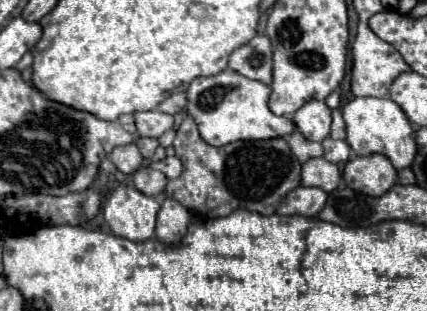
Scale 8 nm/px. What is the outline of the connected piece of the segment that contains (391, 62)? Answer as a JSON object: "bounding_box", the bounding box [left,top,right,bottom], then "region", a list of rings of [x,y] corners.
{"bounding_box":[352,23,410,97],"region":[[[358,23],[358,35],[354,39],[352,45],[352,59],[354,59],[354,67],[352,67],[352,93],[356,97],[368,95],[368,97],[386,97],[390,91],[392,81],[410,69],[410,65],[404,61],[404,57],[386,41],[382,41],[370,27],[360,27]]]}

